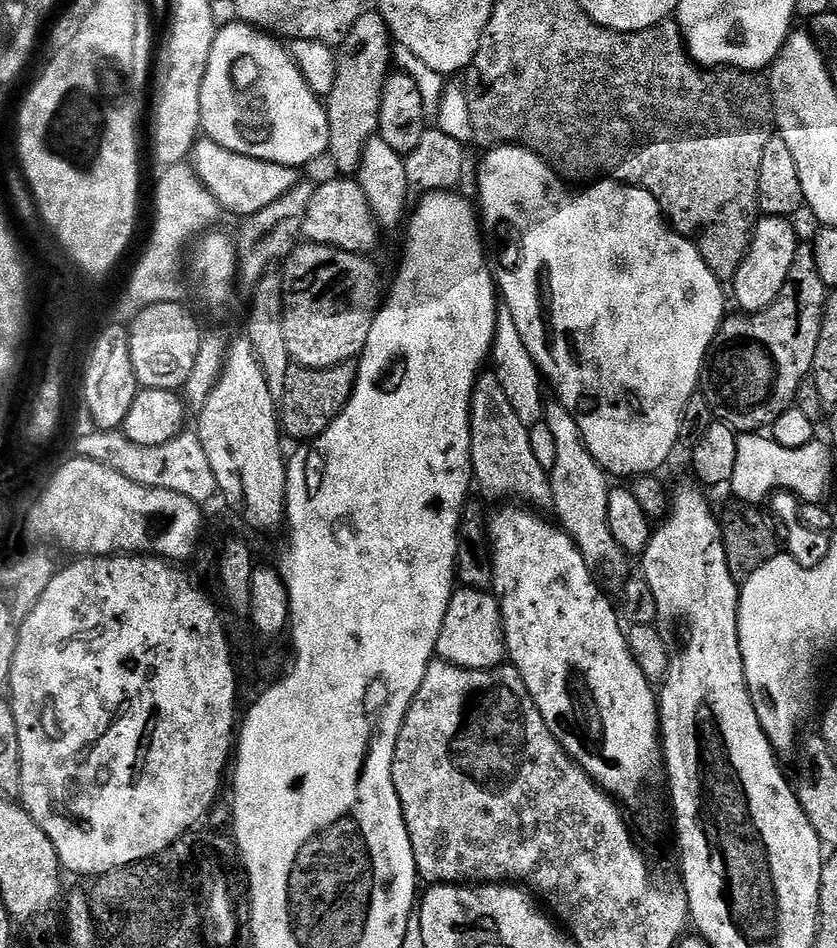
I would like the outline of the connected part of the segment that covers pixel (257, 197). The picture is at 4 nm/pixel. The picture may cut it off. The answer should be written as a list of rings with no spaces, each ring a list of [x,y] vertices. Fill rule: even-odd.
[[[200,138],[190,157],[196,175],[216,196],[221,209],[237,212],[240,216],[251,218],[283,195],[290,194],[301,184],[302,172],[299,167],[276,165],[274,162],[255,160],[232,151],[229,147],[217,144],[211,138]]]

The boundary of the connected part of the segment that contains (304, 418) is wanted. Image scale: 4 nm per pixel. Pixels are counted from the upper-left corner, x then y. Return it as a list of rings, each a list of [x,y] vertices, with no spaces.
[[[292,366],[284,380],[284,400],[282,396],[282,428],[289,436],[304,440],[323,436],[324,431],[344,413],[354,391],[354,372],[351,367],[302,368]]]

